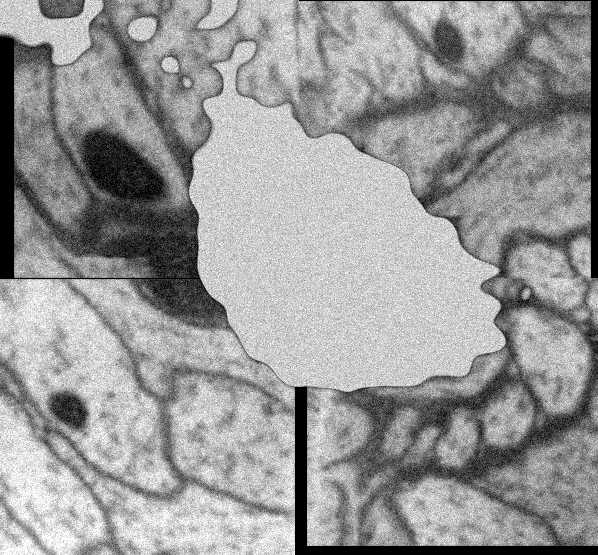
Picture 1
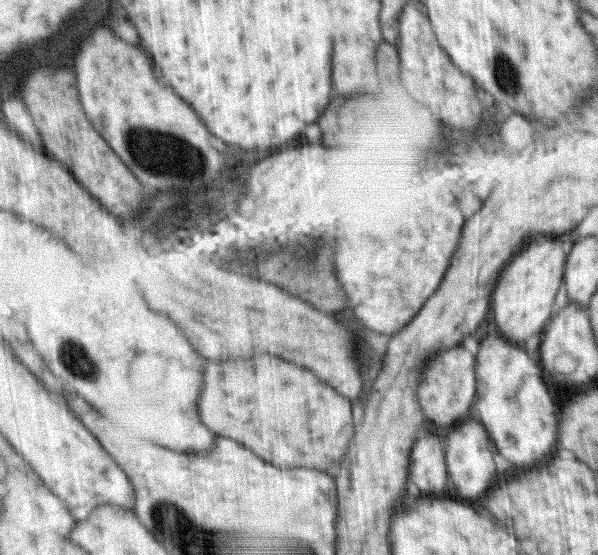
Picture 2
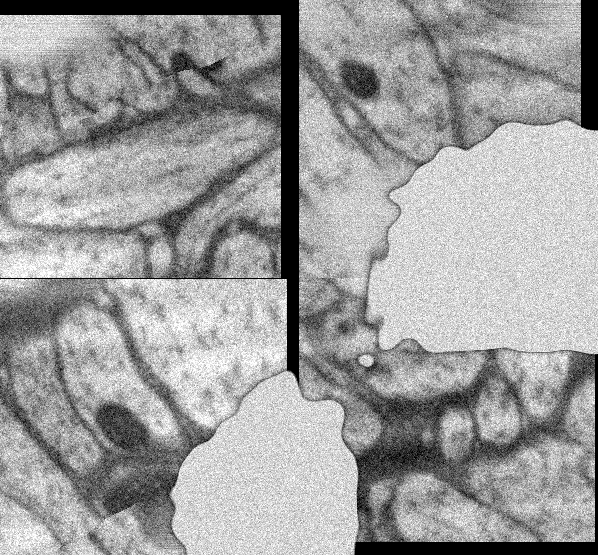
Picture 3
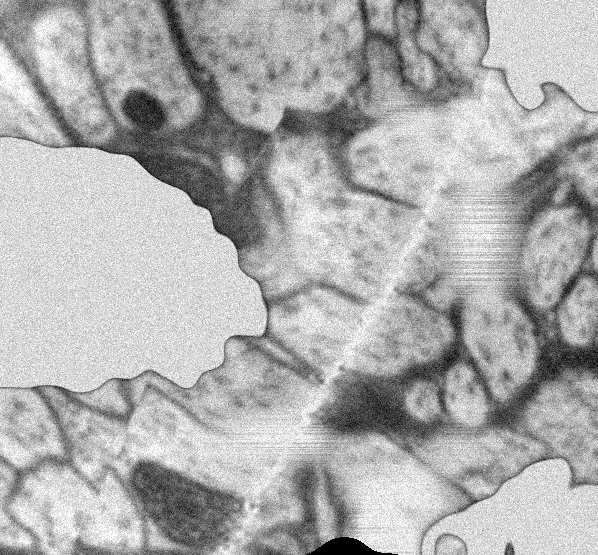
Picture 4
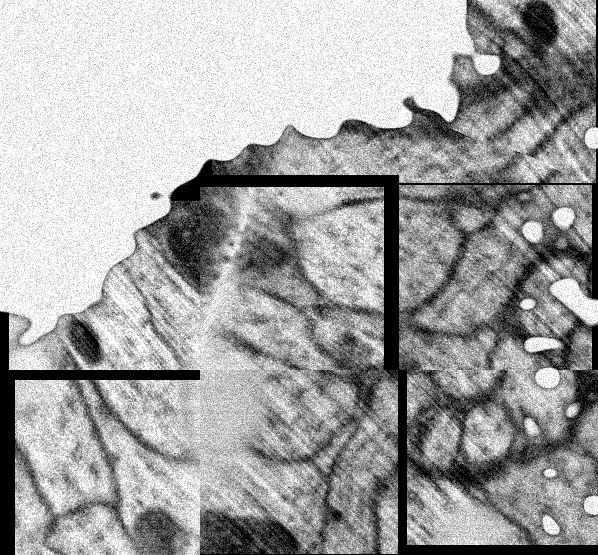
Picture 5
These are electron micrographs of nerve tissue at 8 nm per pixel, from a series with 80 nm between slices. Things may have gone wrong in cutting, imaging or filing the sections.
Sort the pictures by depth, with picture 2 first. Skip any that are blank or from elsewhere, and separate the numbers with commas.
2, 5, 1, 3, 4

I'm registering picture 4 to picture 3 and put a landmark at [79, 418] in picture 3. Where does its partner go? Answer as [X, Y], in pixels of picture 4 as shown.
[109, 106]

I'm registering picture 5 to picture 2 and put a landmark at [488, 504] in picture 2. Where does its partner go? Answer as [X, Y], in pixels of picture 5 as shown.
[497, 494]

